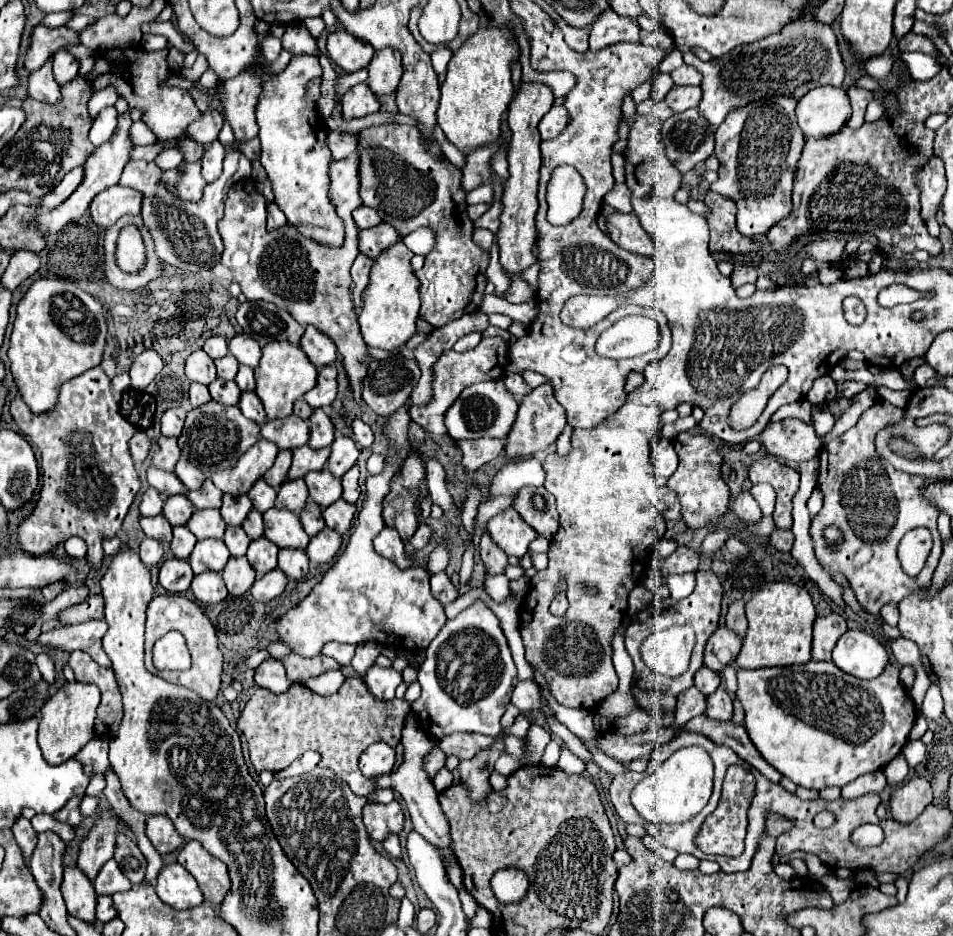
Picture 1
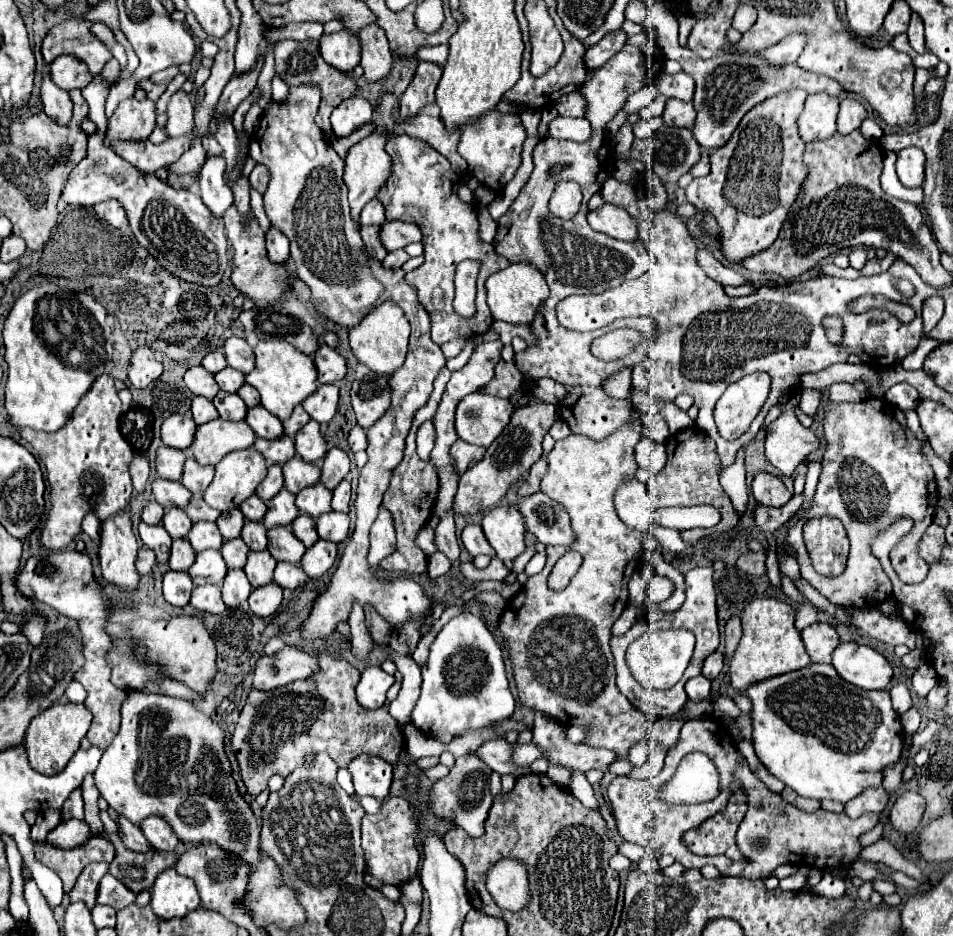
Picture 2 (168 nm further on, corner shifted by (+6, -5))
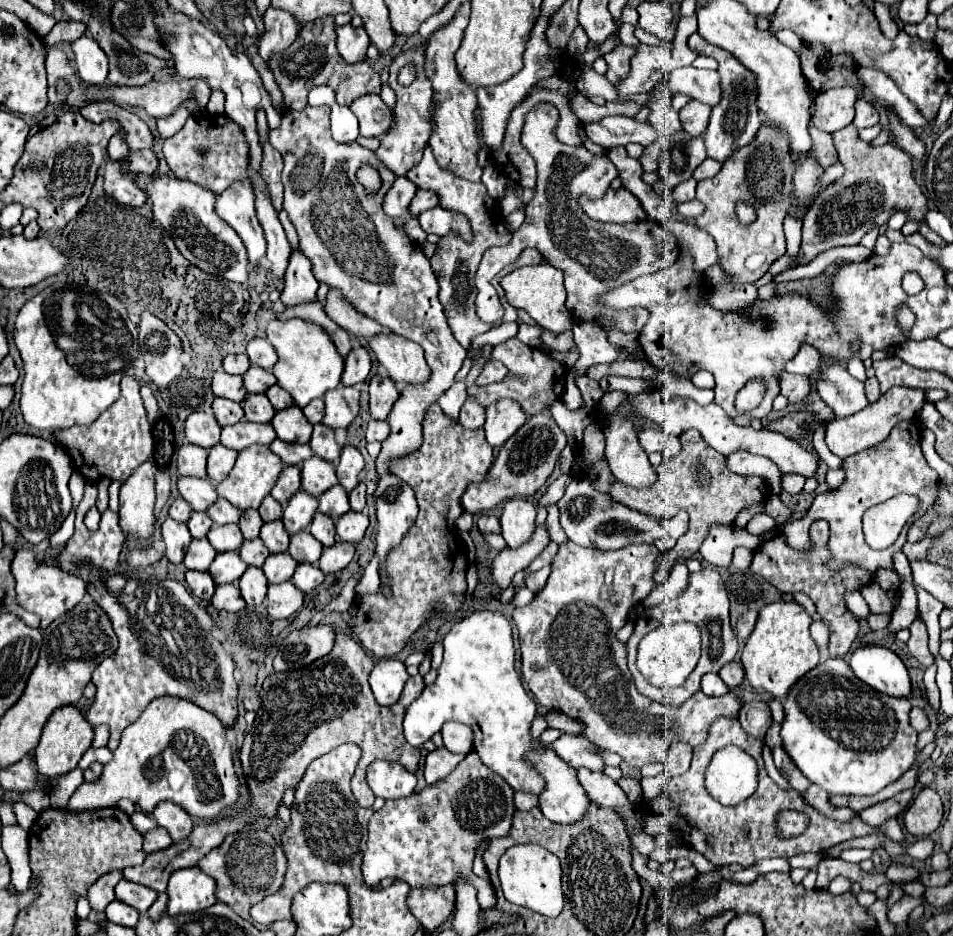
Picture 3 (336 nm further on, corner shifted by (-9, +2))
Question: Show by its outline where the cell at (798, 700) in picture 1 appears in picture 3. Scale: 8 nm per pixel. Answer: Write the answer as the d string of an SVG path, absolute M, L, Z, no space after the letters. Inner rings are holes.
M827 659L805 673L783 699L785 719L781 723L783 749L801 773L827 793L835 795L875 795L897 781L915 759L917 731L909 723L909 697L889 697L863 685L845 659Z

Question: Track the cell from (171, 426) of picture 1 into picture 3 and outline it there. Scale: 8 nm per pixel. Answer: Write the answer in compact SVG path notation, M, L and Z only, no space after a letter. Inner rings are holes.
M195 411L185 421L187 441L193 445L199 445L199 447L205 447L205 449L219 443L219 431L221 431L221 427L215 421L215 415L211 415L211 413Z

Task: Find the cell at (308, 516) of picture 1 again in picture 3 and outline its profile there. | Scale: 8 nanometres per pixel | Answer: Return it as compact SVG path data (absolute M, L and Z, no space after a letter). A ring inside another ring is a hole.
M315 513L311 525L309 525L309 531L325 545L325 547L331 547L335 543L335 523L331 517L323 515L323 513Z

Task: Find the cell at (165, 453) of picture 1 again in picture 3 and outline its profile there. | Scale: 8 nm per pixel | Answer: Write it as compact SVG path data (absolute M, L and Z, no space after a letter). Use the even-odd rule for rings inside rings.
M181 445L177 457L177 471L179 475L193 475L193 477L207 477L205 473L207 463L207 449L199 445Z

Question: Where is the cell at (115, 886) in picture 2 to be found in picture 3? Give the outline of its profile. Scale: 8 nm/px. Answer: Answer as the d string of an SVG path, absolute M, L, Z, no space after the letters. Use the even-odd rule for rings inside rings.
M121 879L115 887L115 895L119 901L135 907L139 913L147 913L151 903L157 899L157 891L147 889L139 883L131 883L127 879Z

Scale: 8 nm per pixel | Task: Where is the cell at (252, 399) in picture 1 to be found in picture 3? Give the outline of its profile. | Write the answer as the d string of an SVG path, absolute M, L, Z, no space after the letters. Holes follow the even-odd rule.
M295 405L277 411L271 425L277 437L287 443L309 443L311 429L313 429L313 425L305 419L303 411Z

